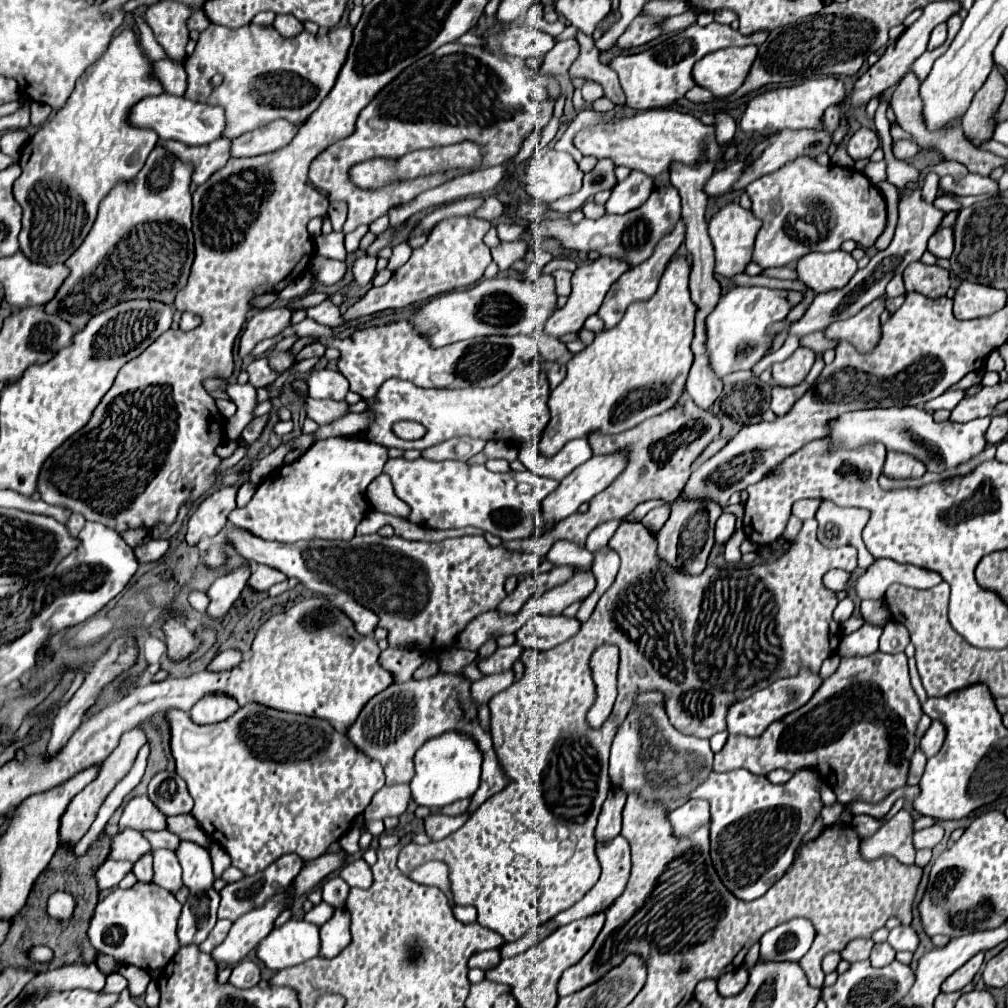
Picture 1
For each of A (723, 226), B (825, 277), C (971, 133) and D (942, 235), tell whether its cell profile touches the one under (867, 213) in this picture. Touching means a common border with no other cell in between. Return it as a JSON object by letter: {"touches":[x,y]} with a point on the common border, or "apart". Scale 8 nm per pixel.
{"A":{"touches":[757,232]},"B":{"touches":[817,251]},"C":"apart","D":"apart"}

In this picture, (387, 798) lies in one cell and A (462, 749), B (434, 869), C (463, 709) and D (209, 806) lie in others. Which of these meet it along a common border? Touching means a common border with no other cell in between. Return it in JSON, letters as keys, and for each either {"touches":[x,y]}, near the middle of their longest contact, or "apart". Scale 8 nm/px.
{"A":{"touches":[409,791]},"B":"apart","C":{"touches":[396,784]},"D":{"touches":[371,799]}}

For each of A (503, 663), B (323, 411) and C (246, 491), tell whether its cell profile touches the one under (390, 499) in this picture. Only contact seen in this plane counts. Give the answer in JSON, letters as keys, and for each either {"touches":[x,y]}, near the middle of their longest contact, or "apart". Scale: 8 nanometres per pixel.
{"A":"apart","B":"apart","C":"apart"}

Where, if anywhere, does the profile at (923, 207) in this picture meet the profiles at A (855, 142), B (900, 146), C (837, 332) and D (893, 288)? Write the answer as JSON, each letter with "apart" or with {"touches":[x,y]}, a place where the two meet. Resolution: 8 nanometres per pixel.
{"A":{"touches":[878,137]},"B":{"touches":[894,155]},"C":{"touches":[855,314]},"D":{"touches":[889,281]}}

